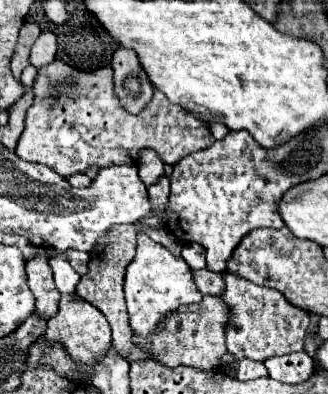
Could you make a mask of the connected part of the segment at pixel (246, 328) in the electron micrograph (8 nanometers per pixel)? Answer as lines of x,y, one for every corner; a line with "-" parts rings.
224,274
226,290
220,296
230,308
230,324
226,328
228,352
234,360
266,360
268,356
284,356
300,352
308,336
308,312
292,306
278,290
252,284
234,274

